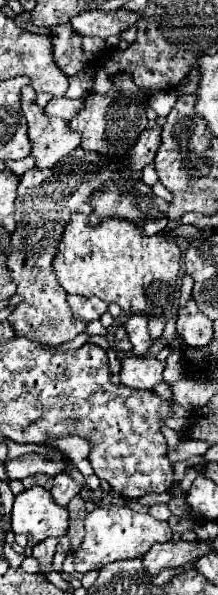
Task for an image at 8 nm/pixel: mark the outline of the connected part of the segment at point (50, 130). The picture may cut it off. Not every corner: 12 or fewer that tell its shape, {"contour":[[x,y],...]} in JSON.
{"contour":[[22,89],[32,157],[50,169],[80,145],[62,119],[46,119],[34,91]]}

